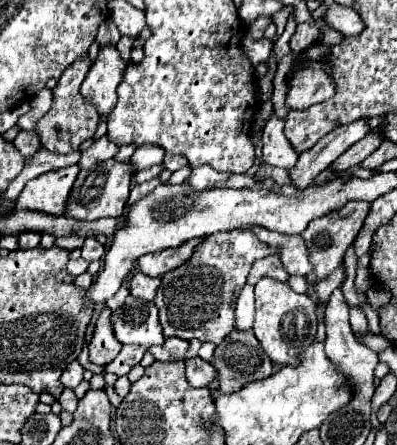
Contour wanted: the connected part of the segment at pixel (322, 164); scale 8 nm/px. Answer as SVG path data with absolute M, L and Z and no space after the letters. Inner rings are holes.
M360 118L356 122L350 122L346 126L338 126L338 130L332 130L324 138L320 138L310 150L302 152L298 158L298 166L290 172L290 178L296 188L306 188L312 184L312 180L326 170L340 154L344 154L352 144L362 140L366 132L370 130L368 120Z

